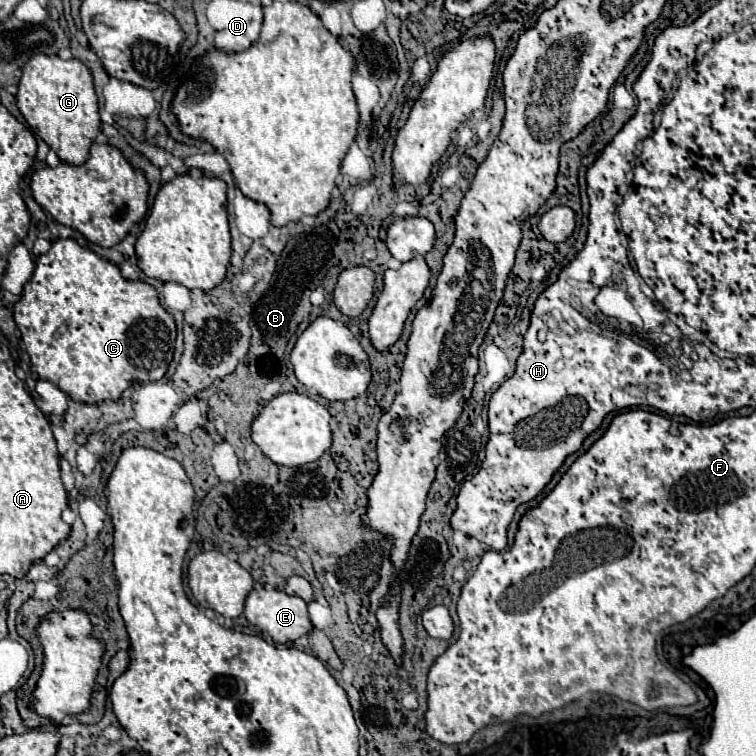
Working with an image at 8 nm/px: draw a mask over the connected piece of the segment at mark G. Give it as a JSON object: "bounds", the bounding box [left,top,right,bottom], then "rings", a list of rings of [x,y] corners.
{"bounds":[16,54,100,166],"rings":[[[48,54],[32,56],[22,70],[16,104],[30,130],[40,136],[62,162],[74,166],[86,162],[88,150],[100,134],[100,116],[92,72],[84,62],[76,58],[62,60],[60,56]]]}

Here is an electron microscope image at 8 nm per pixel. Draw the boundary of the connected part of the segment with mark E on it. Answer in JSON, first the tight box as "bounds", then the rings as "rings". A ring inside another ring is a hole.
{"bounds":[244,588,312,644],"rings":[[[254,588],[248,598],[246,598],[246,606],[244,606],[244,616],[248,618],[250,624],[258,626],[264,634],[268,632],[268,636],[276,642],[276,644],[288,644],[294,642],[296,638],[308,634],[312,630],[310,618],[308,618],[308,610],[306,610],[306,602],[298,596],[290,596],[282,590],[266,590],[266,588]]]}

